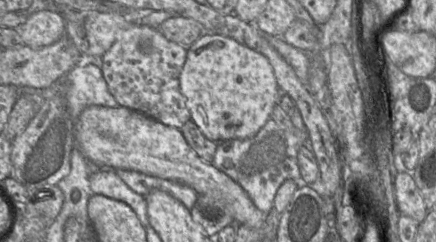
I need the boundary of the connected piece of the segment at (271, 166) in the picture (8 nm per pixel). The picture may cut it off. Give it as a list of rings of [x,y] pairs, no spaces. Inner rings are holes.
[[[273,119],[252,137],[216,142],[217,147],[211,164],[237,182],[248,194],[254,205],[267,214],[274,208],[278,188],[286,180],[293,180],[297,186],[305,186],[297,162],[297,153],[303,144],[308,144],[305,131],[286,129]]]

